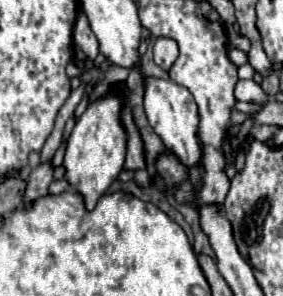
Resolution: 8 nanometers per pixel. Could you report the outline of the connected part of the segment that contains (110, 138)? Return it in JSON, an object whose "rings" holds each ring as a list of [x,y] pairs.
{"rings":[[[113,94],[103,100],[91,102],[85,114],[75,124],[65,152],[65,180],[75,188],[77,194],[83,196],[85,208],[93,210],[97,200],[107,192],[111,182],[119,176],[125,160],[125,136],[123,126],[119,124],[119,110],[125,104],[125,96]]]}

